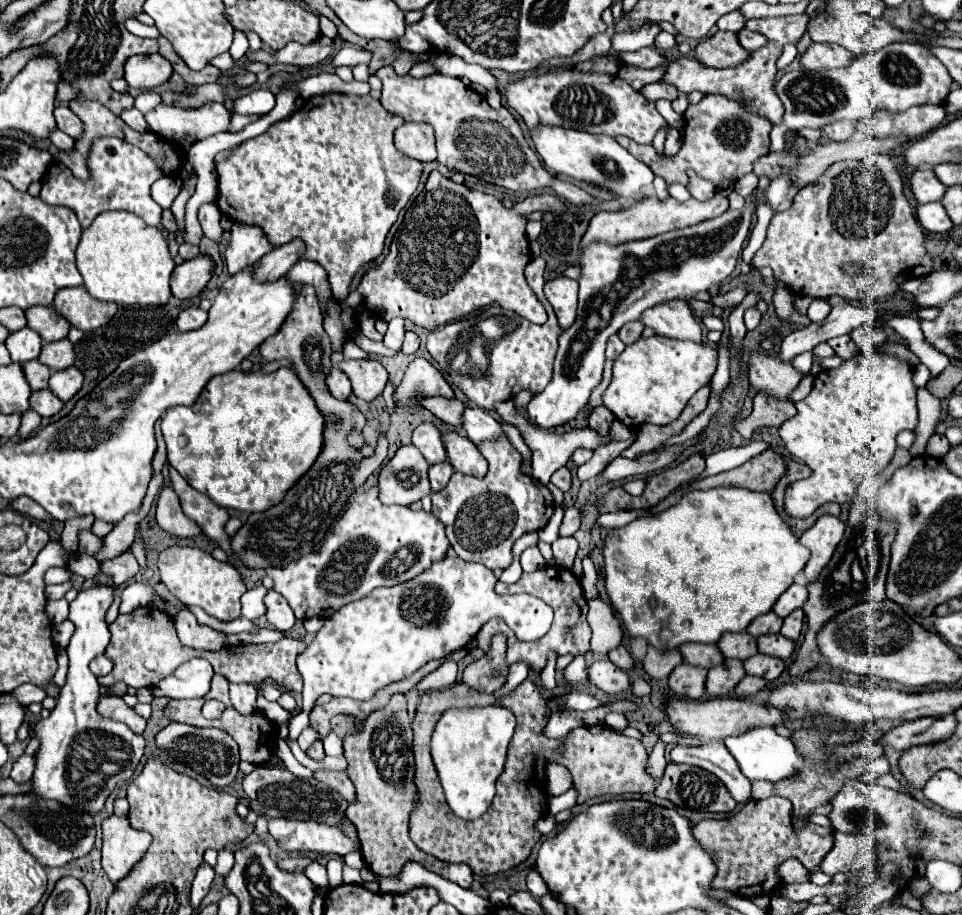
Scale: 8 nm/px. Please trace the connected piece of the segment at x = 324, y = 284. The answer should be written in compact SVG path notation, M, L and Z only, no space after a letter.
M299 260L289 270L289 276L293 278L293 282L311 284L315 288L319 302L325 302L325 300L331 298L331 286L329 286L329 280L327 280L327 272L321 264L313 262L313 260Z

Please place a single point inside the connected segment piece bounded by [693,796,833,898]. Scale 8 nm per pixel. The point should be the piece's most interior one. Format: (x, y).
(747, 847)

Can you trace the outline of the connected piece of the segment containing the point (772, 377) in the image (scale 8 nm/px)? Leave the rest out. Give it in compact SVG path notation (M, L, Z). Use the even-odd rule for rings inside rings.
M753 354L749 380L755 392L763 392L777 400L789 400L791 392L799 386L803 374L797 372L791 364L783 364L773 356Z

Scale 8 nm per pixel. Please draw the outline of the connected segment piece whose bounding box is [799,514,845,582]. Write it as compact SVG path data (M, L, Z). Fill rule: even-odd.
M825 514L815 522L813 528L801 534L799 544L811 550L811 558L803 568L803 576L809 582L817 580L817 576L821 574L821 568L829 564L835 546L843 538L843 530L845 530L845 524L839 518Z

